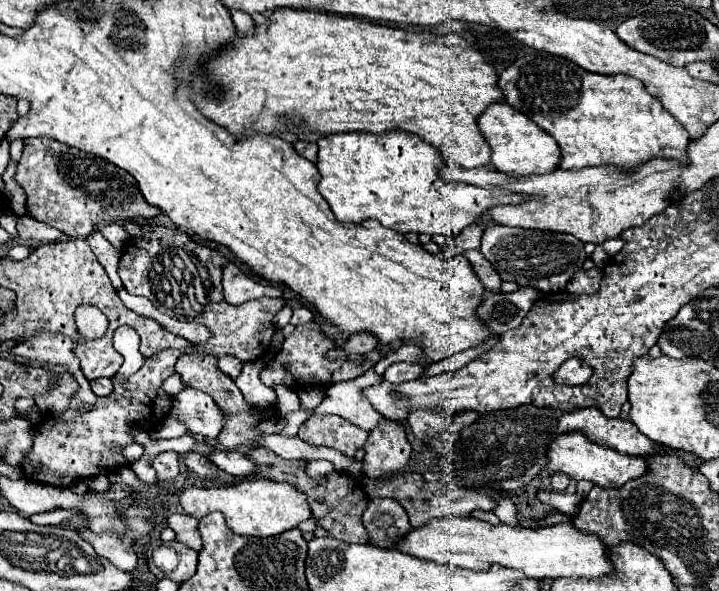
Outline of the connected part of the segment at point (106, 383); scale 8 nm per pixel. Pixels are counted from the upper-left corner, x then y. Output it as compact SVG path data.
M97 379L97 381L91 381L91 389L95 395L107 397L113 393L113 383L111 383L111 379Z

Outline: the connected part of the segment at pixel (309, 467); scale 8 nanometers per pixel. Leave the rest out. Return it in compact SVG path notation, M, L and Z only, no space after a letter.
M317 459L317 461L309 461L305 465L305 471L309 477L313 479L325 479L327 475L333 475L335 473L335 465L331 461L323 461L323 459Z

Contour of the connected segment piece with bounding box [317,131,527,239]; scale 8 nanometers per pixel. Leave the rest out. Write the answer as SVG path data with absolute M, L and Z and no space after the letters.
M389 131L385 135L369 135L369 133L337 133L319 139L319 161L317 169L321 173L319 193L325 195L331 211L339 221L345 223L359 223L365 219L377 219L383 227L389 227L399 233L427 233L427 235L445 235L447 239L461 233L463 227L479 223L481 217L487 215L491 207L497 205L517 205L523 203L527 197L521 193L511 191L495 191L495 189L481 189L469 183L451 183L441 177L441 169L449 165L443 161L441 151L431 147L423 139L403 133L403 131Z

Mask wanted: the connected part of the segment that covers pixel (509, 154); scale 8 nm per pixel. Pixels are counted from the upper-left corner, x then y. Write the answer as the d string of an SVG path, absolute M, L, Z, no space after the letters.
M505 101L491 103L477 119L479 131L483 133L485 141L491 147L491 165L497 171L503 171L507 175L535 175L535 173L549 173L559 163L559 145L555 139L545 133L541 127L537 127L529 117L507 105Z

